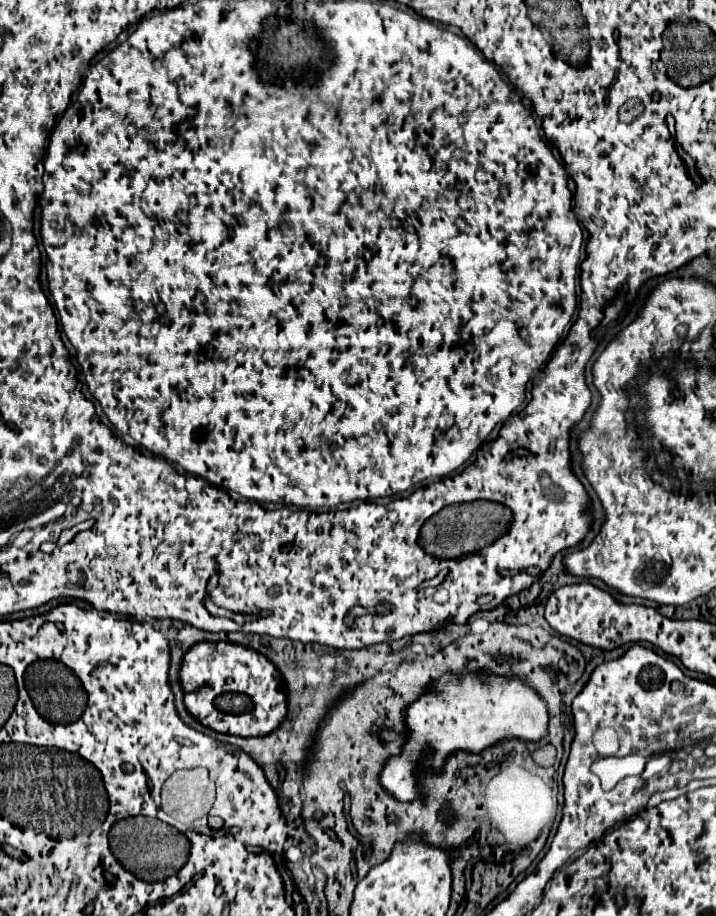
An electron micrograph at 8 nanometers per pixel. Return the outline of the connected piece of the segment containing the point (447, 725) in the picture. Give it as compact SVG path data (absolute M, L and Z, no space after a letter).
M487 669L465 673L447 671L433 687L403 709L403 723L407 741L401 753L389 757L383 765L379 783L393 799L411 803L425 797L419 781L425 775L439 775L445 759L457 751L481 753L505 739L537 743L547 737L549 707L525 679L497 675Z

